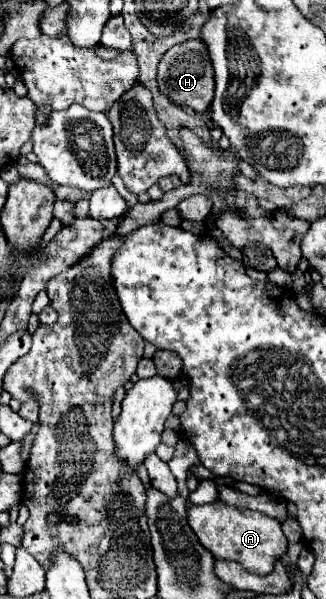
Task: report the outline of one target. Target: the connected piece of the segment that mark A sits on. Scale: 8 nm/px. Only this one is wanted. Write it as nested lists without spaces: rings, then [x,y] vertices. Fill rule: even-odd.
[[[216,498],[210,504],[190,504],[188,502],[188,524],[198,536],[200,544],[216,558],[216,560],[236,560],[252,574],[268,574],[274,568],[274,562],[286,552],[286,536],[282,534],[280,522],[276,518],[264,516],[260,512],[248,508],[236,508],[224,504]]]

